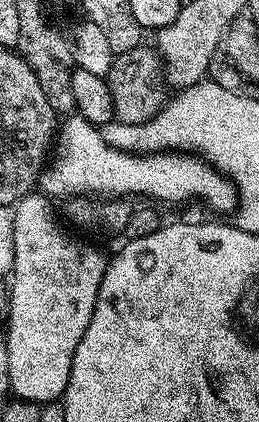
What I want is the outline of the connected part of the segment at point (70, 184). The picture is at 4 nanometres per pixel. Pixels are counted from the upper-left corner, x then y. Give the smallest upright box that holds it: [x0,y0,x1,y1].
[39,113,236,212]

